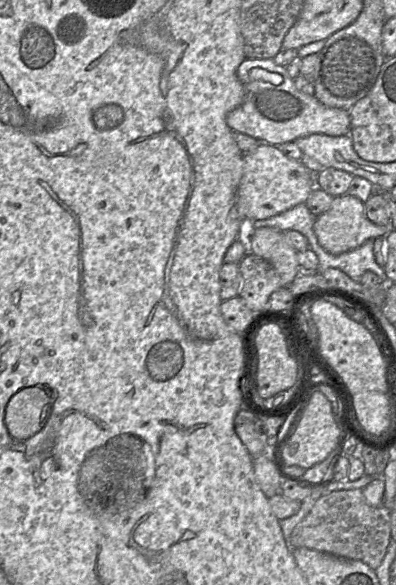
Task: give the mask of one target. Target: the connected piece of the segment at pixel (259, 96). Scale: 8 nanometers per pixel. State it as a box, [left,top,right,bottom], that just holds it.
[226,58,350,145]

